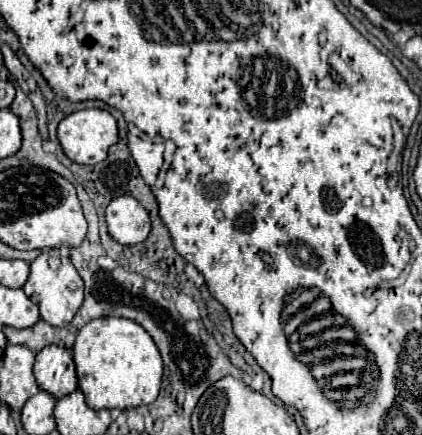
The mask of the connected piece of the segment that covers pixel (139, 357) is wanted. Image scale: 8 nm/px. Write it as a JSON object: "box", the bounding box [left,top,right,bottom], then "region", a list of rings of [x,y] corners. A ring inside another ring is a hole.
{"box":[74,317,162,409],"region":[[[100,317],[78,331],[74,343],[78,385],[90,409],[130,409],[156,401],[162,381],[162,357],[152,337],[124,317]]]}

